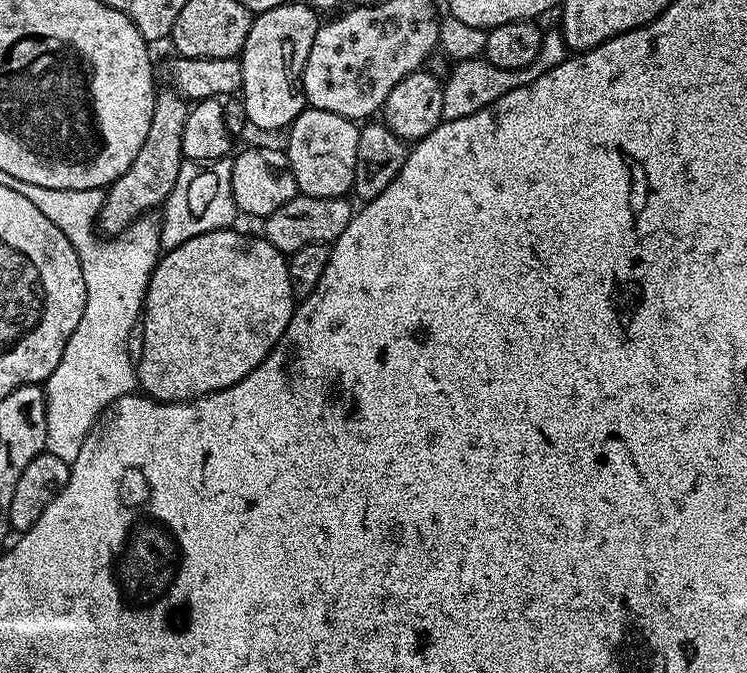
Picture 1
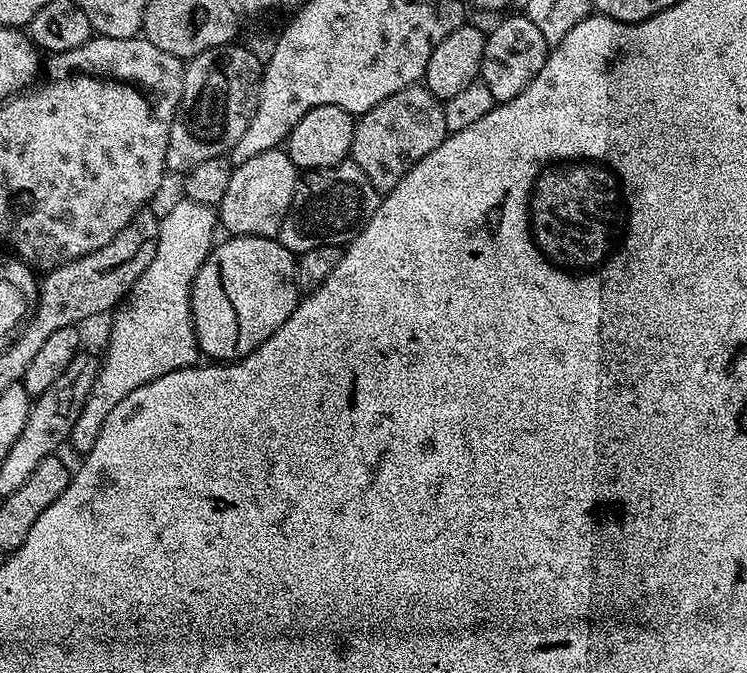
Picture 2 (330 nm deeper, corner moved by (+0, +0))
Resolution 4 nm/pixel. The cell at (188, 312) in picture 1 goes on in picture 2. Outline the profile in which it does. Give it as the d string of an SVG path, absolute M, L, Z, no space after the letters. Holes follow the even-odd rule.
M270 236L221 239L192 283L192 321L201 353L212 362L241 360L274 334L298 303L296 256Z

